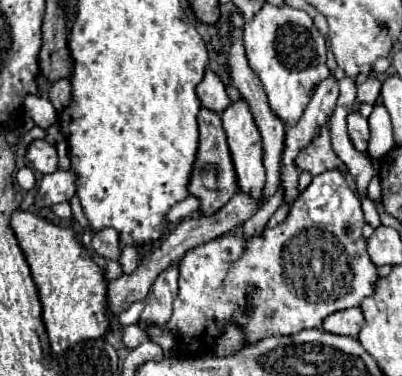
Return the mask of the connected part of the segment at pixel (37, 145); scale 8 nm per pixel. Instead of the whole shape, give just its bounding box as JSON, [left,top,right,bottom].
[27,140,59,174]

